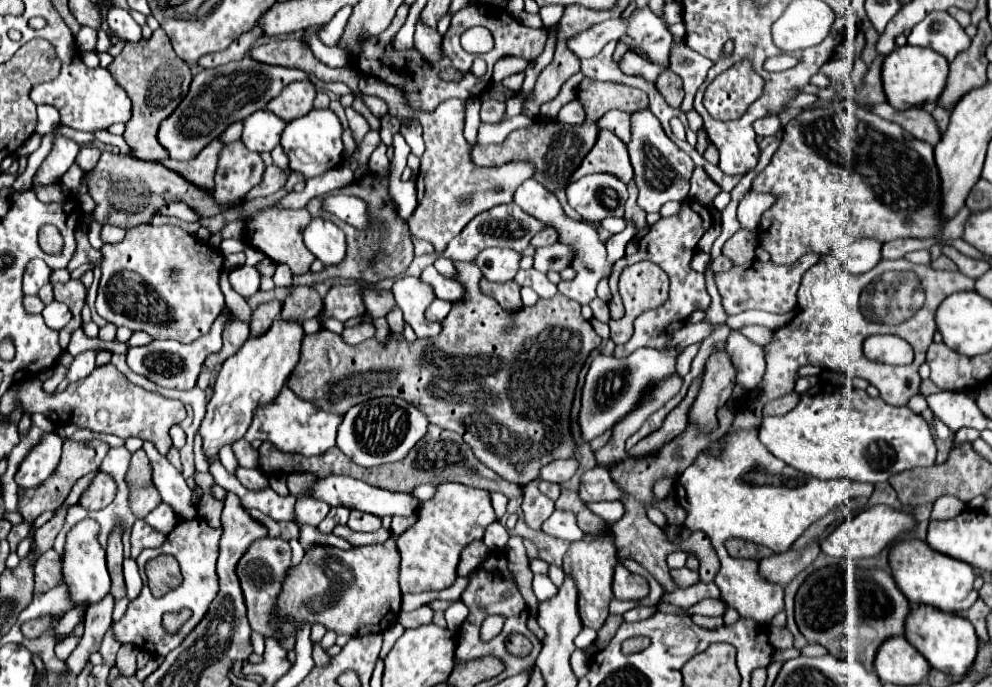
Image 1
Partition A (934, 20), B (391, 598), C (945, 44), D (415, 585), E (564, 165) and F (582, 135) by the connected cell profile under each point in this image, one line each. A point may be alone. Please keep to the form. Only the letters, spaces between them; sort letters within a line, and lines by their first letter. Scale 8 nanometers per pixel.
A C
B
D
E F

